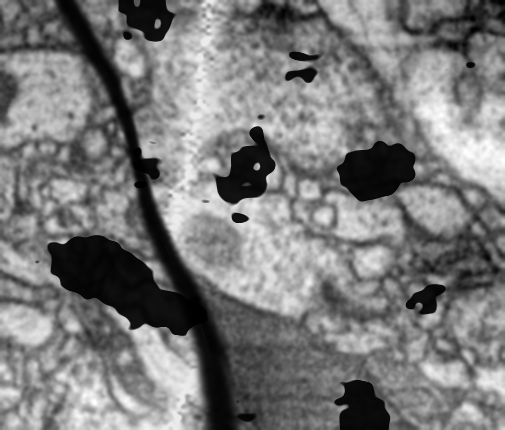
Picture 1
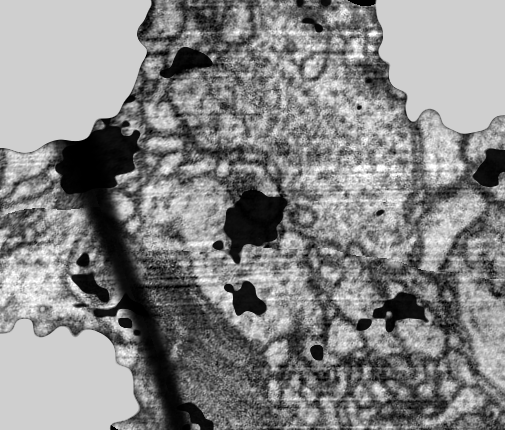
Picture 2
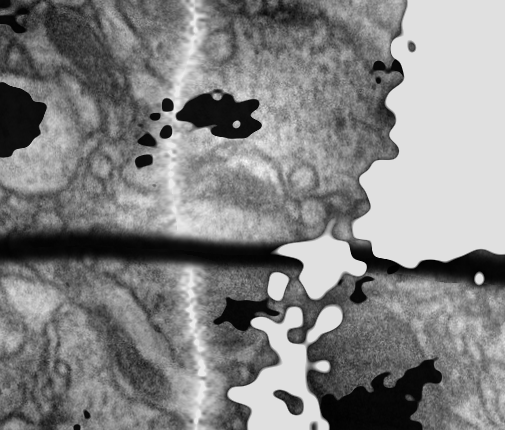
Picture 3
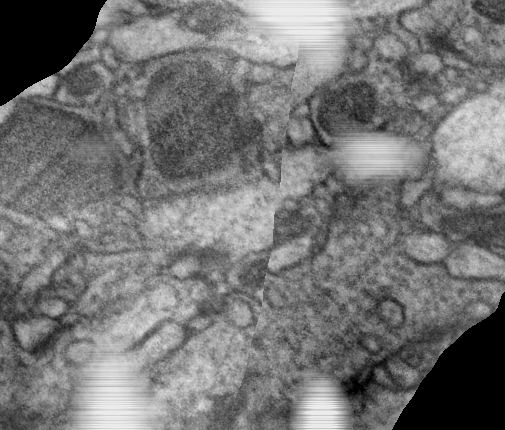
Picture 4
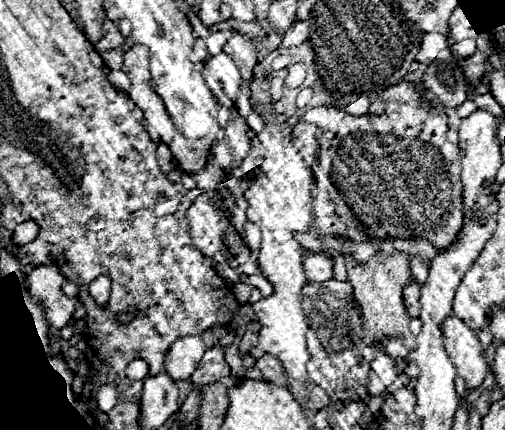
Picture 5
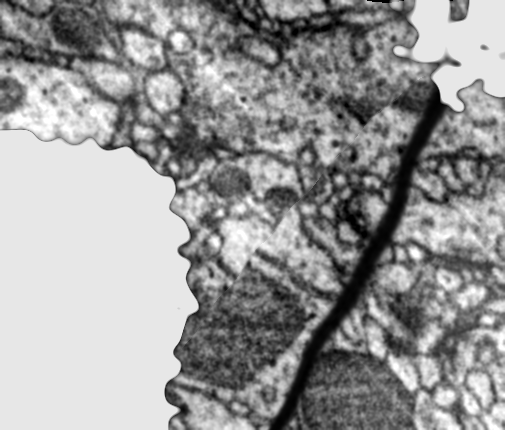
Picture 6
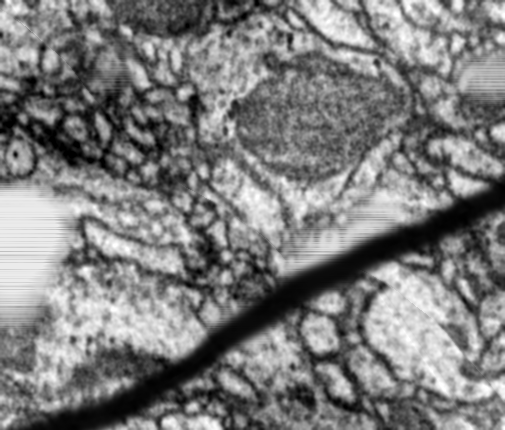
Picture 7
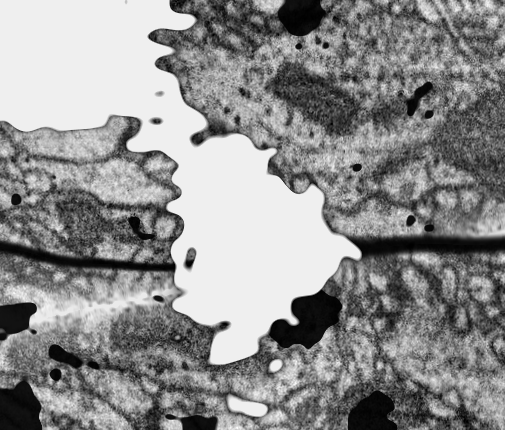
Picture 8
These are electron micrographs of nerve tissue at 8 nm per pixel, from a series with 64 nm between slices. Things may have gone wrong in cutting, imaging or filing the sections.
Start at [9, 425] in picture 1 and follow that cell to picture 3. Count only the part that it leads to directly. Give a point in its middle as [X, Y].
[30, 411]

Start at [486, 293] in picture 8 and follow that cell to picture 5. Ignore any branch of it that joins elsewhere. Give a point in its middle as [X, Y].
[209, 14]

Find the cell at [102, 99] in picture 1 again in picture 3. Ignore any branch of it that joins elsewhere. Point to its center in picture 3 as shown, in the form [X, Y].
[89, 117]

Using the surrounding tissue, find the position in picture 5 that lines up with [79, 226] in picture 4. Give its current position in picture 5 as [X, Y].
[284, 58]

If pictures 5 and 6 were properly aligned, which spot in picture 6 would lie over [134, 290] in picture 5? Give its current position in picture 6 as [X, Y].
[251, 79]

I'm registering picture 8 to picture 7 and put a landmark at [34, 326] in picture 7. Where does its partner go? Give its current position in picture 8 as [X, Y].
[474, 128]

